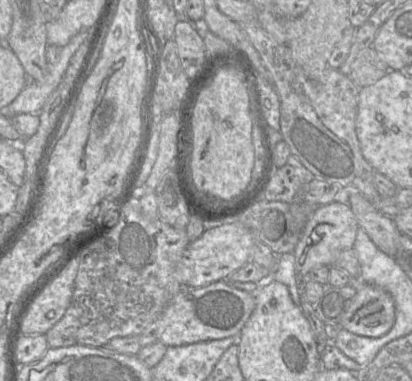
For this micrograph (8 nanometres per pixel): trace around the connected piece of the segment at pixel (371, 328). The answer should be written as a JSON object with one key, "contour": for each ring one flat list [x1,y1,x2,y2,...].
{"contour":[[362,284,343,314,340,327,355,335,379,338,392,328,394,320,392,296,377,286]]}

